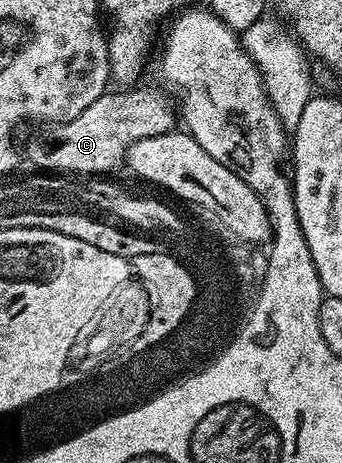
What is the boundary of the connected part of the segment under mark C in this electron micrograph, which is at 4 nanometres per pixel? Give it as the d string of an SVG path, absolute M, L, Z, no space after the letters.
M109 89L97 97L64 128L59 147L47 153L37 149L33 159L45 165L68 167L76 176L99 177L104 174L102 171L111 171L126 160L132 143L176 130L177 107L172 100L170 103L155 91L131 90L135 89Z

